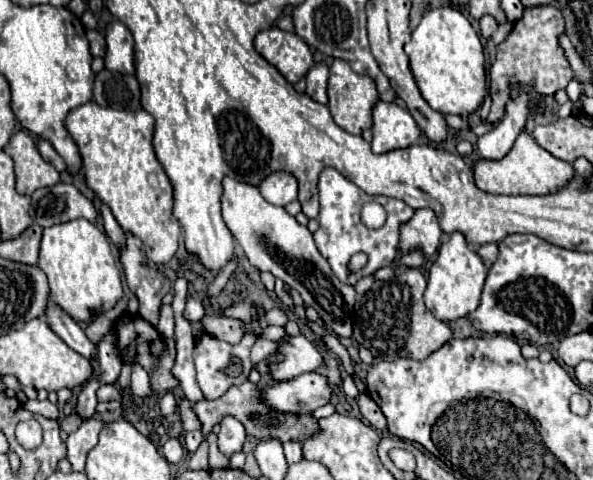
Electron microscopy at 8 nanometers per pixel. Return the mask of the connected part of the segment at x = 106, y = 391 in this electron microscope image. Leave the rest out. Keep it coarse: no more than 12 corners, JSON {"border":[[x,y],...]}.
{"border":[[101,386],[97,400],[121,400],[121,390],[115,386]]}

